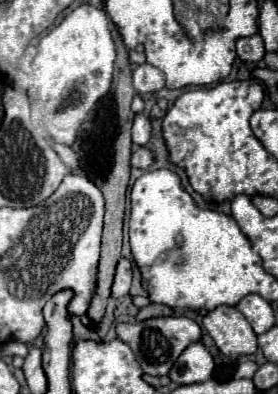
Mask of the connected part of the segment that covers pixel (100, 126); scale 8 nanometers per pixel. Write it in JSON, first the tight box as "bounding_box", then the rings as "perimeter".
{"bounding_box":[72,28,136,320],"perimeter":[[[118,28],[112,30],[112,38],[118,50],[118,60],[114,68],[114,82],[110,94],[98,102],[98,106],[88,114],[86,122],[80,128],[80,134],[76,138],[76,144],[72,146],[76,154],[80,154],[80,168],[84,174],[102,190],[106,200],[106,218],[104,218],[104,234],[102,234],[102,256],[100,256],[100,268],[98,268],[98,290],[92,298],[92,304],[88,308],[88,316],[92,320],[100,320],[106,302],[110,298],[110,286],[114,280],[114,270],[120,260],[122,250],[122,220],[124,220],[124,200],[126,200],[126,188],[130,180],[130,154],[132,154],[132,140],[130,140],[130,128],[134,120],[134,112],[130,110],[132,98],[136,96],[136,90],[132,86],[132,66],[128,60],[128,48],[122,42],[122,36]]]}

